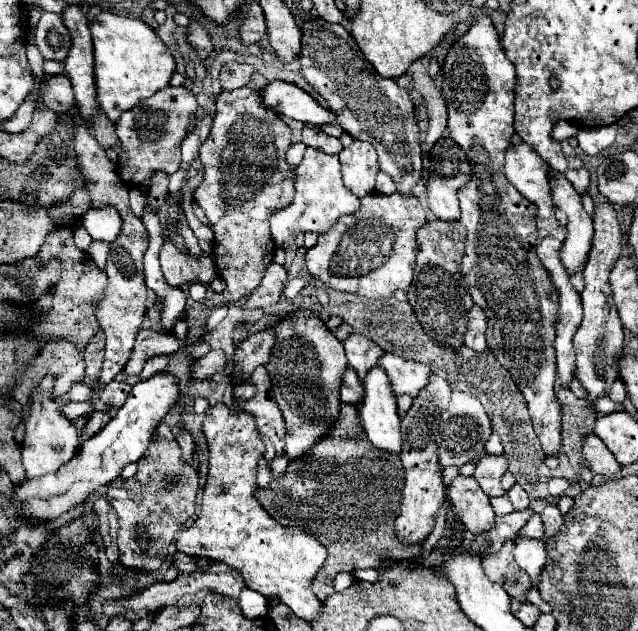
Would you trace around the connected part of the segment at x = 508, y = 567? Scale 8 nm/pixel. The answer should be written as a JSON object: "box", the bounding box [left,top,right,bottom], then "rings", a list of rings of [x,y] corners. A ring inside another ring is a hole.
{"box":[482,541,530,601],"rings":[[[506,541],[502,549],[490,553],[482,565],[488,579],[500,583],[510,597],[524,601],[526,591],[530,589],[530,577],[516,565],[512,551],[514,551],[514,541]]]}

